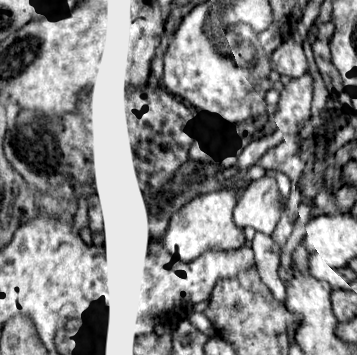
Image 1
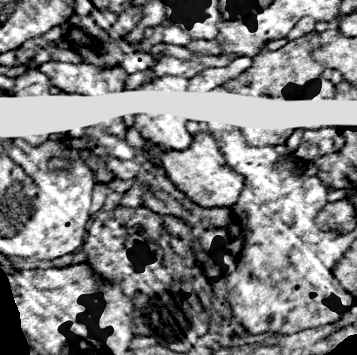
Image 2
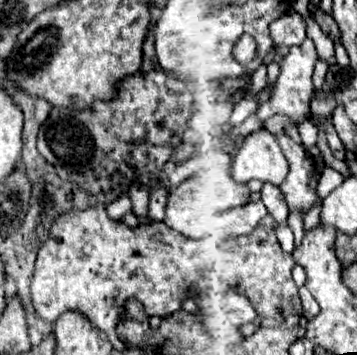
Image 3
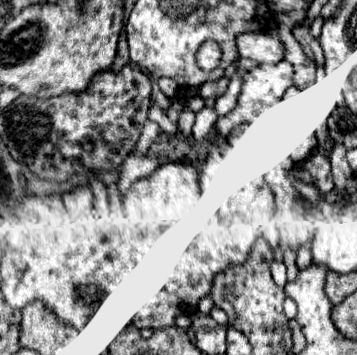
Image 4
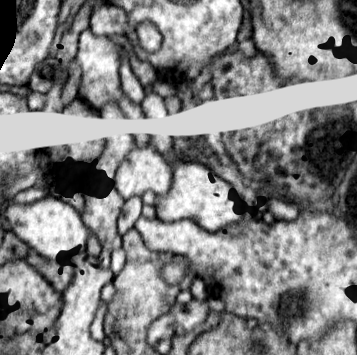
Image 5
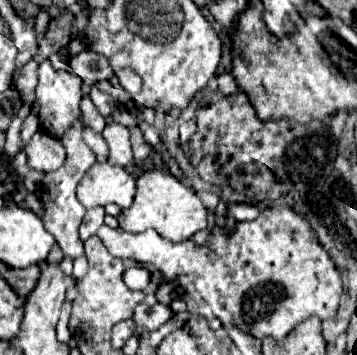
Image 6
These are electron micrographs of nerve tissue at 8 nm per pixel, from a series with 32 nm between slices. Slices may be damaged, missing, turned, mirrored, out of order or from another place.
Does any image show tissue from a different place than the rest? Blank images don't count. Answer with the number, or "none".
none

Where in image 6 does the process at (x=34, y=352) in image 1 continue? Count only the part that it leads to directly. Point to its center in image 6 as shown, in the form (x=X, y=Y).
(x=305, y=346)

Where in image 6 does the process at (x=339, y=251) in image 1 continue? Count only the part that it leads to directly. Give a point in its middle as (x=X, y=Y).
(x=14, y=237)

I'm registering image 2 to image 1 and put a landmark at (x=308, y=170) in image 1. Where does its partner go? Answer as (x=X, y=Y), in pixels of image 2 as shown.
(x=131, y=47)

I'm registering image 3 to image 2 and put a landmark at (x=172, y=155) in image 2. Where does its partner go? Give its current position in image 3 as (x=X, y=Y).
(x=227, y=159)

